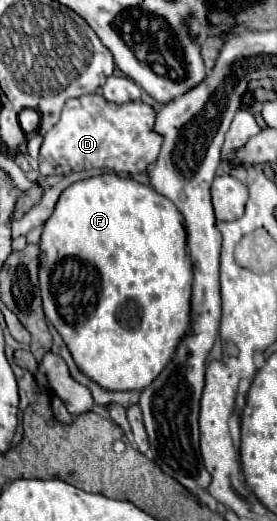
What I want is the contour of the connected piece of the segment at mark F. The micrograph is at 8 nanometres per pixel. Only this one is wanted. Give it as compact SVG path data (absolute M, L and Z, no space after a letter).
M101 174L87 180L79 180L71 184L59 198L53 214L43 226L41 234L41 268L39 268L39 290L43 298L43 308L47 320L57 328L61 338L65 340L77 368L91 380L95 380L101 388L107 390L143 390L175 356L175 348L179 340L187 336L187 328L191 328L191 256L187 252L187 236L183 228L183 216L175 208L171 200L157 194L153 188L135 182L133 178L119 178L117 174Z

